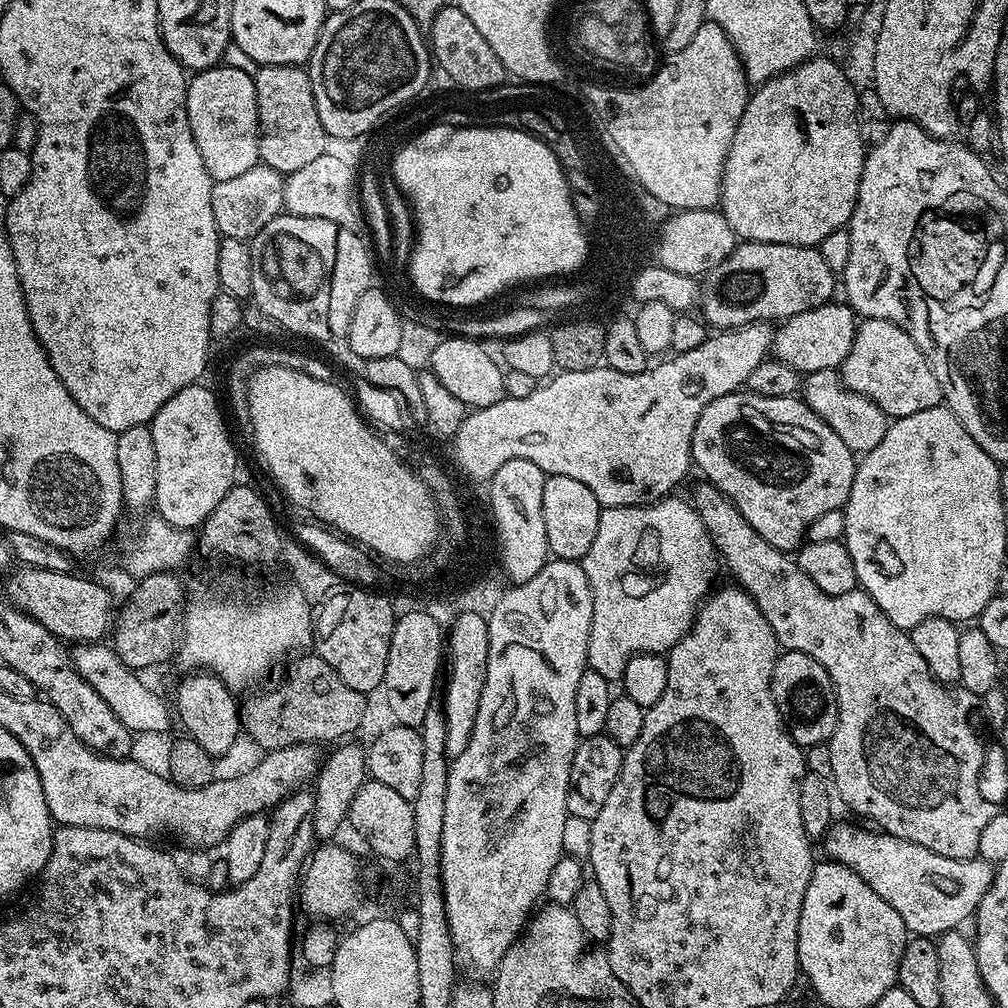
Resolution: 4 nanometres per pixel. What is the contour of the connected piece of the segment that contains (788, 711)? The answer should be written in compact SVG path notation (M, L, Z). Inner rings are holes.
M781 651L774 662L772 697L784 716L788 733L801 748L807 750L831 740L838 722L838 698L834 682L830 674L826 674L826 666L822 666L822 662L810 658L810 654Z

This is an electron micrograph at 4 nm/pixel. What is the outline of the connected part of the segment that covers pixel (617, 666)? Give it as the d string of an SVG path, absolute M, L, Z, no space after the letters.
M665 498L651 504L638 504L635 508L605 508L600 513L598 522L598 534L590 546L590 550L582 561L584 573L590 582L590 590L594 598L594 618L590 626L590 642L588 643L588 667L593 668L602 678L609 682L616 682L623 677L626 670L626 662L637 652L658 652L666 654L692 627L692 621L696 619L696 612L700 609L702 601L709 595L708 583L718 568L718 556L712 546L712 537L709 536L702 518L696 513L687 499Z

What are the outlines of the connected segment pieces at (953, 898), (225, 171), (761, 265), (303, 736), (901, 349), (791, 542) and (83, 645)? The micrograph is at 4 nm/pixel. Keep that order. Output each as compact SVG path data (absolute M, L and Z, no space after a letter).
M833 823L826 837L828 852L832 855L829 857L837 864L852 868L854 874L858 874L858 878L862 878L862 882L866 882L866 886L870 886L874 894L878 894L878 898L890 902L890 906L898 910L902 922L906 922L912 936L939 938L946 932L959 929L960 923L975 913L986 890L990 890L996 869L988 860L942 858L942 854L934 854L934 850L926 850L926 846L918 846L914 842L906 842L902 838L891 836L888 832L868 828L859 828L856 824Z
M227 66L195 73L188 81L186 110L190 134L194 134L198 154L202 154L213 181L238 178L238 174L256 167L260 159L260 119L253 76Z
M753 240L737 243L733 252L703 277L698 308L713 329L735 330L747 324L783 322L802 310L822 306L833 299L835 288L837 291L837 277L826 266L819 247Z
M315 654L297 655L288 668L288 677L273 688L261 687L253 696L245 695L240 704L240 722L246 736L249 736L260 750L285 748L295 744L323 746L327 740L340 742L364 720L368 712L365 693L346 686L331 666Z
M889 320L859 321L856 341L842 365L844 385L868 396L890 418L918 414L918 410L941 407L944 391L926 354L894 322Z
M741 390L727 392L702 410L698 426L694 426L692 462L707 483L713 484L738 506L742 518L780 552L795 553L805 543L808 528L826 510L843 508L854 486L857 457L834 434L825 420L818 418L814 410L799 395L763 396L757 392Z
M76 642L71 645L70 655L72 664L102 694L102 698L118 714L118 718L132 733L138 731L160 731L167 733L172 720L174 724L174 712L168 704L156 692L151 692L142 681L139 680L137 673L122 662L122 658L116 653L115 648L104 642Z

